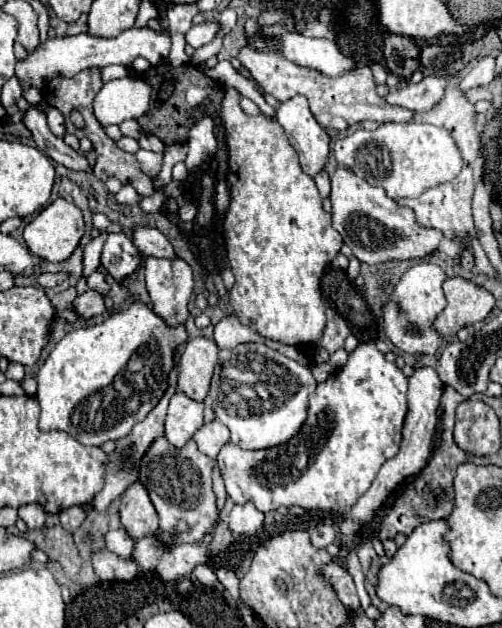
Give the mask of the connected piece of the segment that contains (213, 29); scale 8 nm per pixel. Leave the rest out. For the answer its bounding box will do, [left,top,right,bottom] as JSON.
[186,21,220,49]

